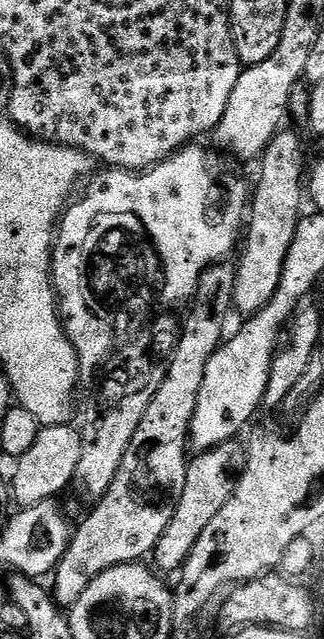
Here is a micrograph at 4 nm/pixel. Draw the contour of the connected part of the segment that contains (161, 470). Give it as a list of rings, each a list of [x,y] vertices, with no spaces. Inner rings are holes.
[[[219,263],[209,265],[198,280],[198,290],[195,291],[189,304],[190,318],[182,325],[182,334],[176,337],[174,354],[168,367],[168,375],[164,375],[164,383],[160,383],[160,391],[152,395],[152,403],[148,403],[148,411],[144,411],[144,419],[140,419],[140,427],[136,427],[136,435],[132,435],[132,443],[128,443],[128,451],[124,451],[124,463],[120,463],[120,471],[116,471],[116,479],[112,479],[112,487],[104,496],[97,498],[94,510],[82,521],[82,526],[73,530],[68,551],[64,551],[62,562],[53,574],[52,592],[54,600],[63,610],[70,610],[84,595],[88,583],[96,579],[108,567],[129,565],[149,558],[154,552],[160,535],[172,523],[172,515],[176,515],[176,507],[180,503],[180,495],[184,495],[184,479],[188,456],[186,449],[190,445],[190,424],[192,415],[196,415],[196,399],[200,399],[200,386],[204,384],[204,370],[208,367],[208,359],[222,344],[227,336],[226,320],[234,309],[234,284],[236,269],[233,264]]]

